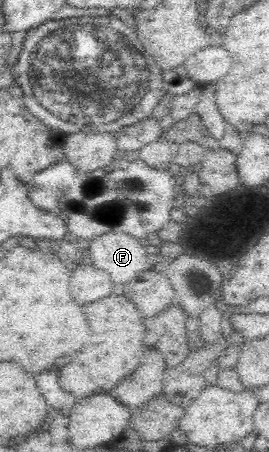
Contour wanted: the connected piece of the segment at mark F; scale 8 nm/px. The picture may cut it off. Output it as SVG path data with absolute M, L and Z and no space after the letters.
M105 233L91 241L89 257L97 269L106 271L115 285L127 285L145 271L149 252L126 233Z

